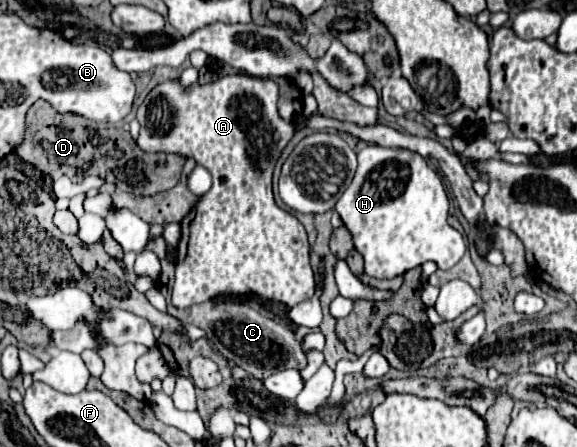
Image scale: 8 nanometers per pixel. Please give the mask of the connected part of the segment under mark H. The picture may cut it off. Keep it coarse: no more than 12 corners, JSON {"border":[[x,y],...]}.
{"border":[[366,145],[336,203],[374,279],[452,269],[464,237],[414,151]]}

